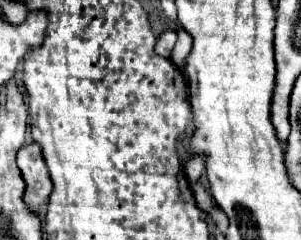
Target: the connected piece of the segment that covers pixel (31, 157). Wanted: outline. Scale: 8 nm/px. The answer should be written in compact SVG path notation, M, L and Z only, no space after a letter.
M37 143L23 145L23 149L17 153L17 165L27 183L23 201L31 211L37 211L41 205L47 203L49 193L53 189L49 171L47 171L43 155L41 155L41 147Z

